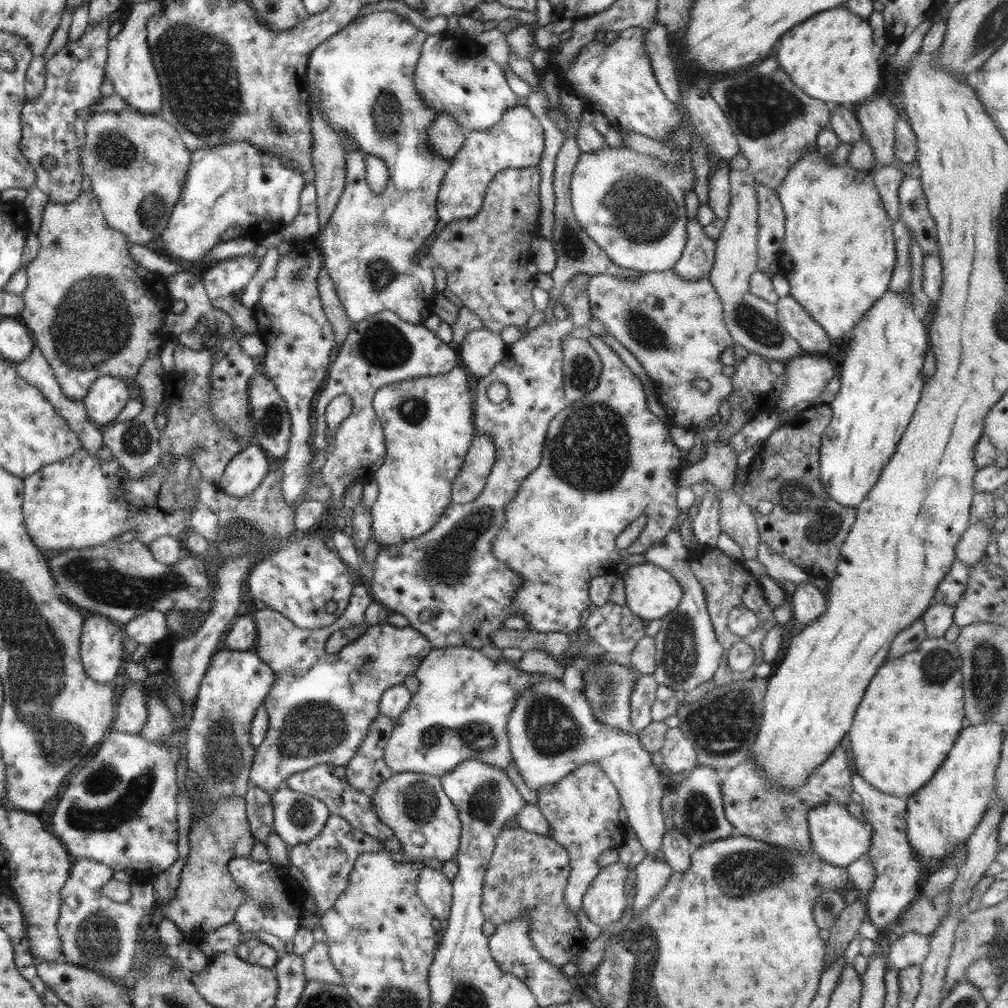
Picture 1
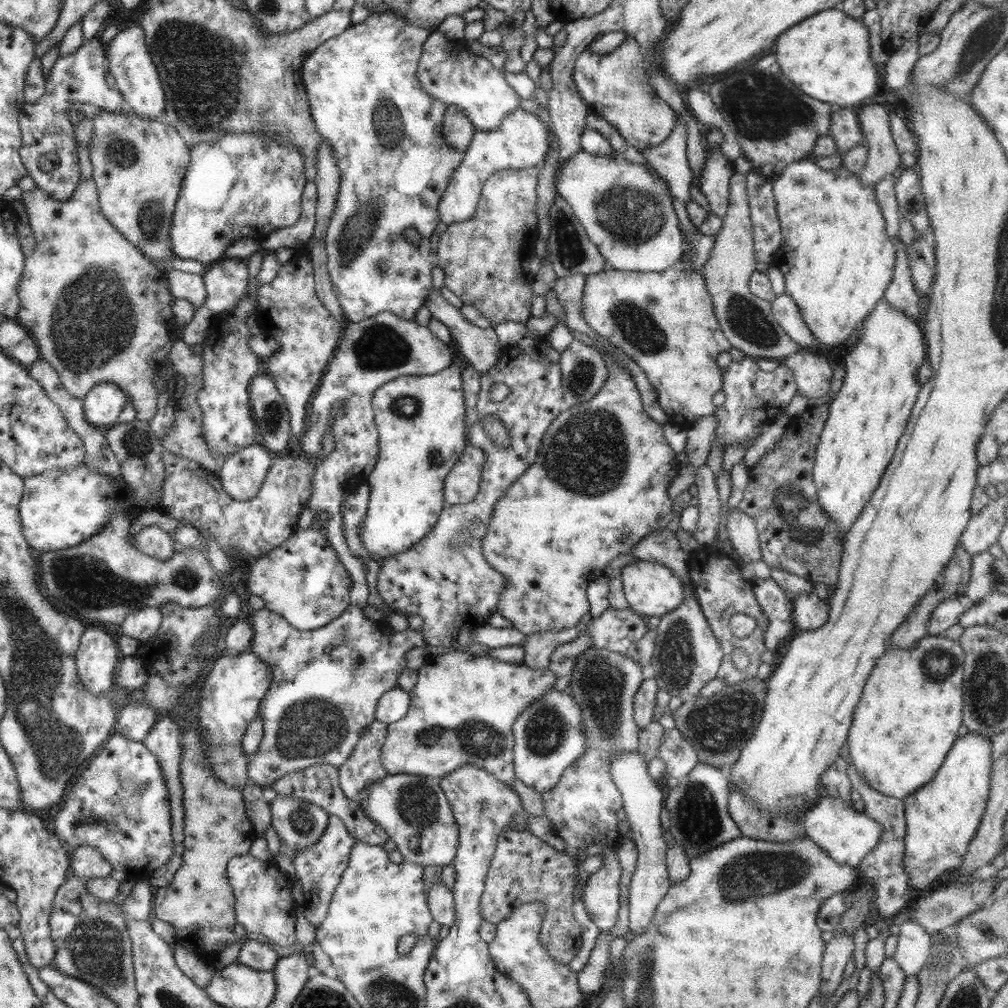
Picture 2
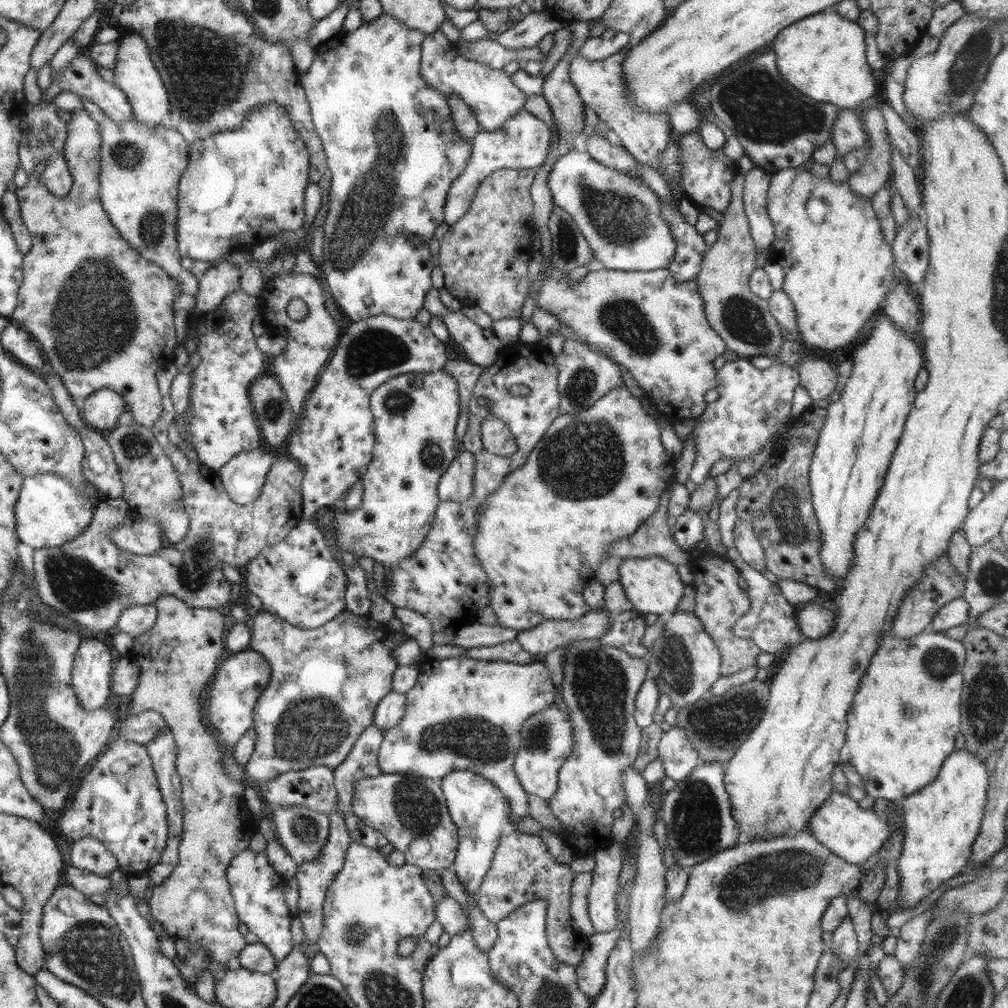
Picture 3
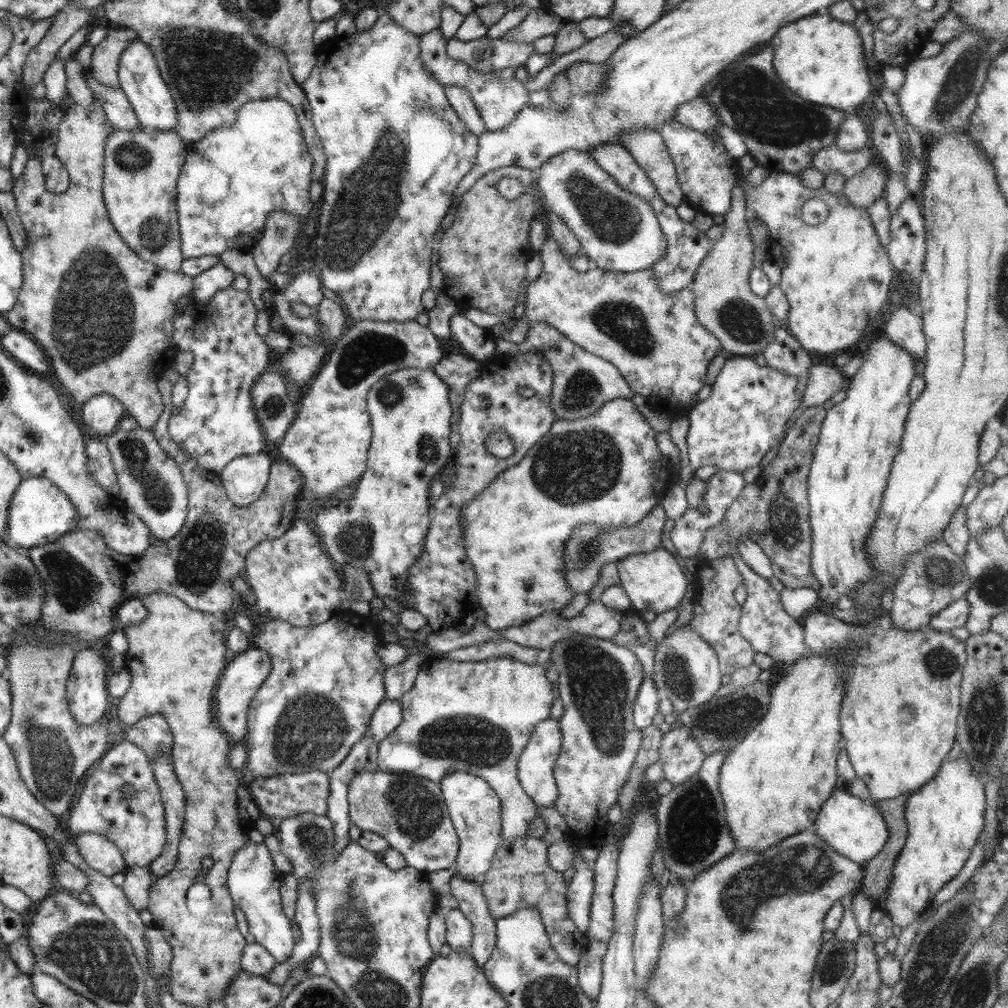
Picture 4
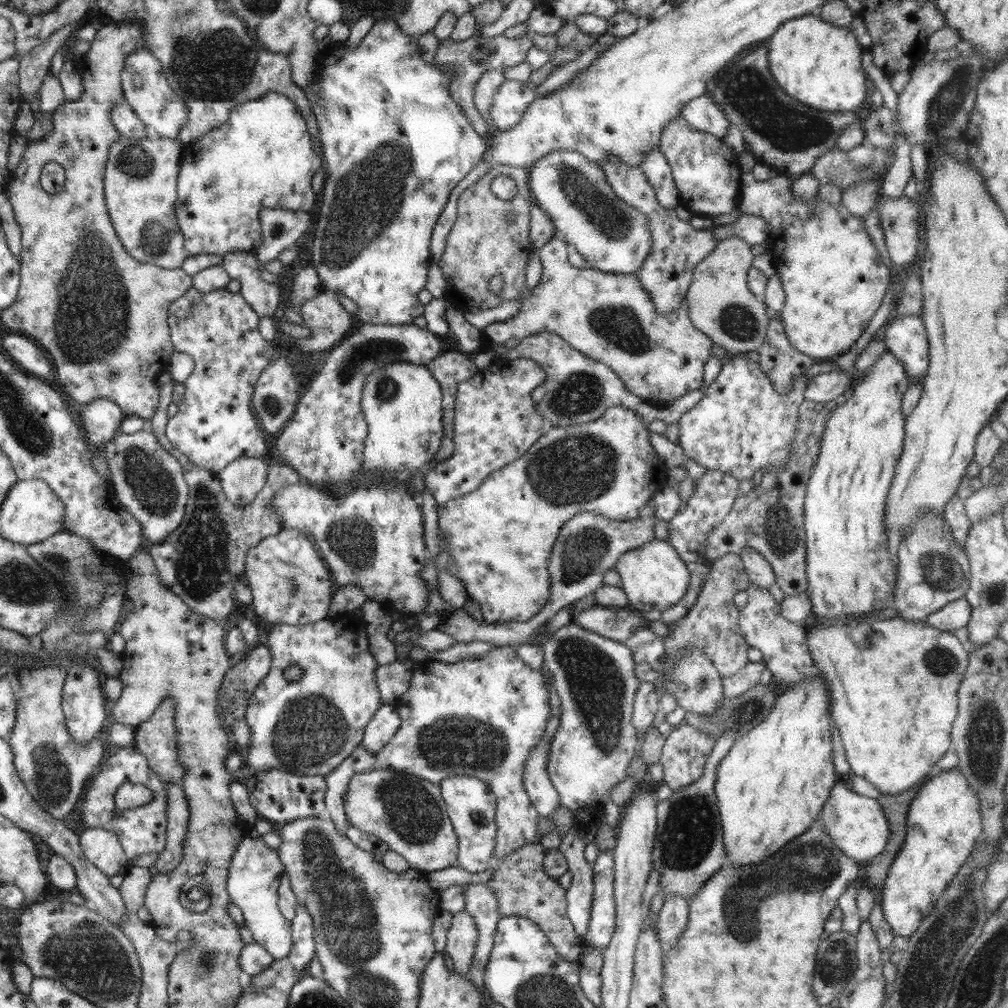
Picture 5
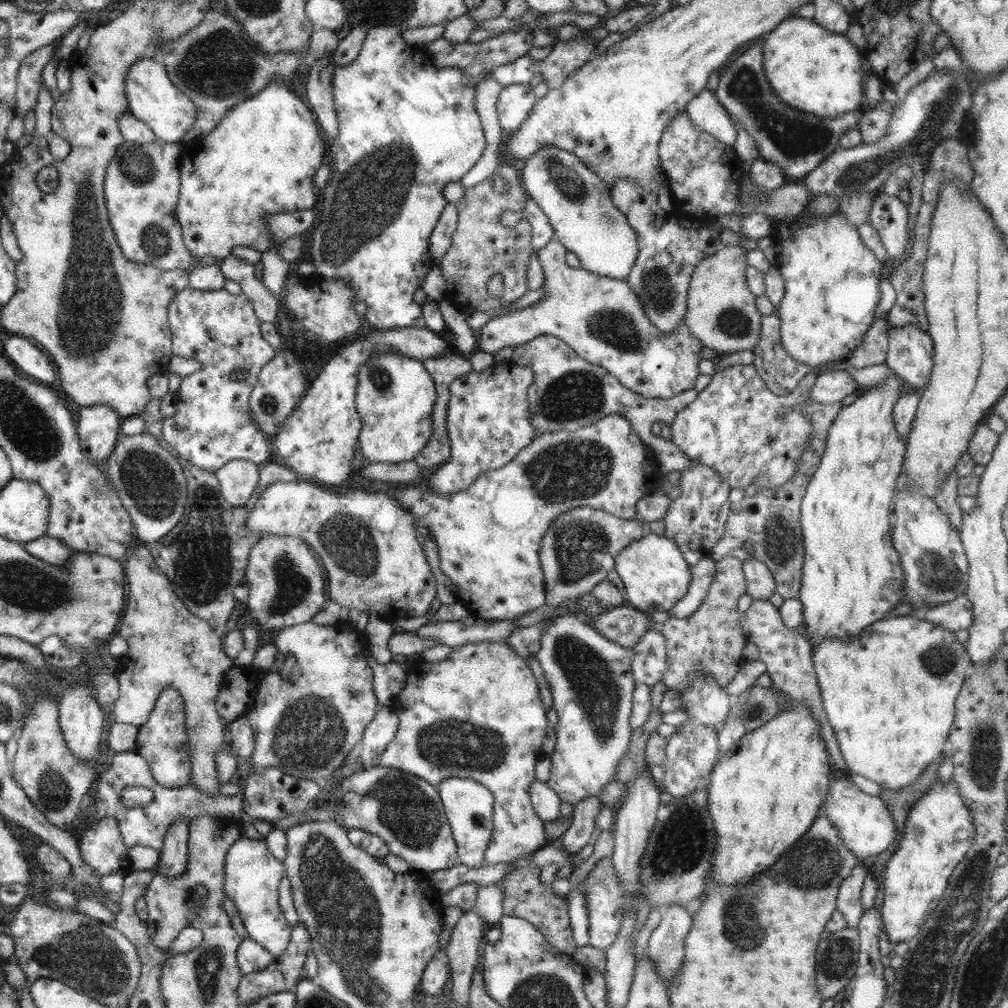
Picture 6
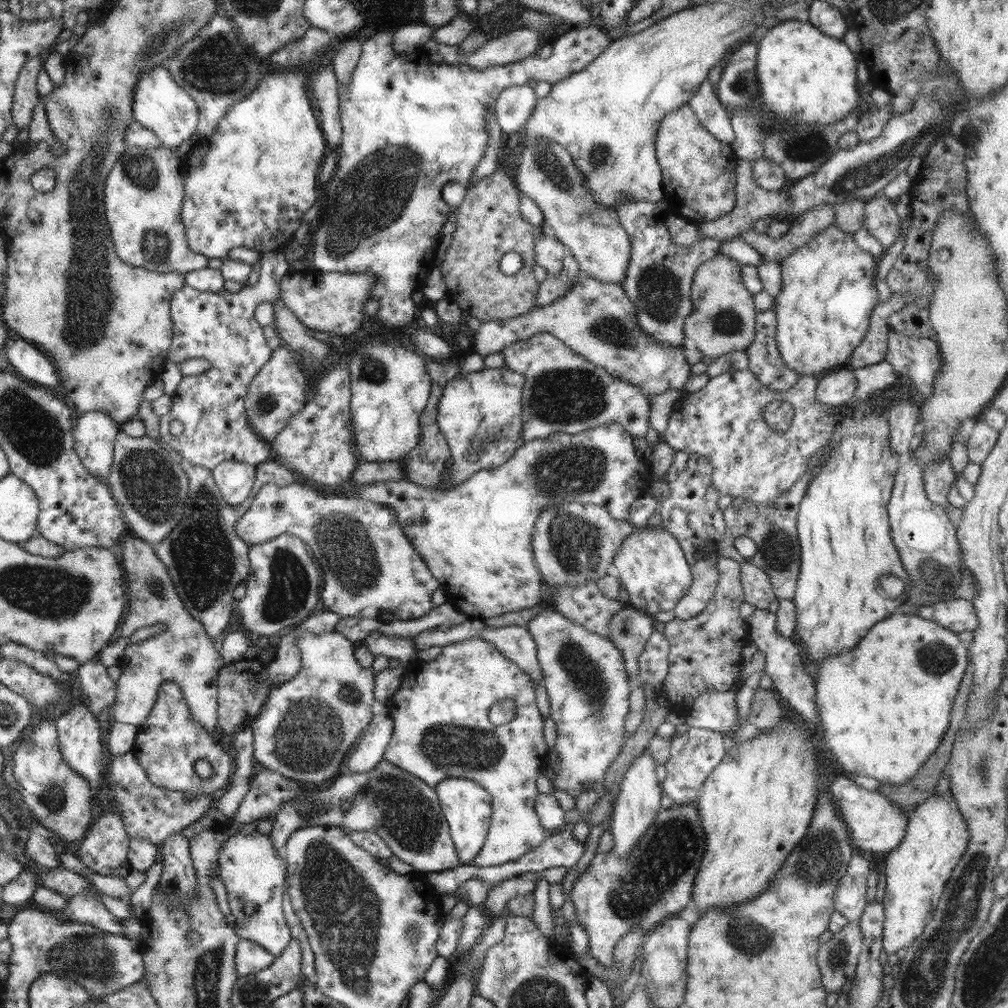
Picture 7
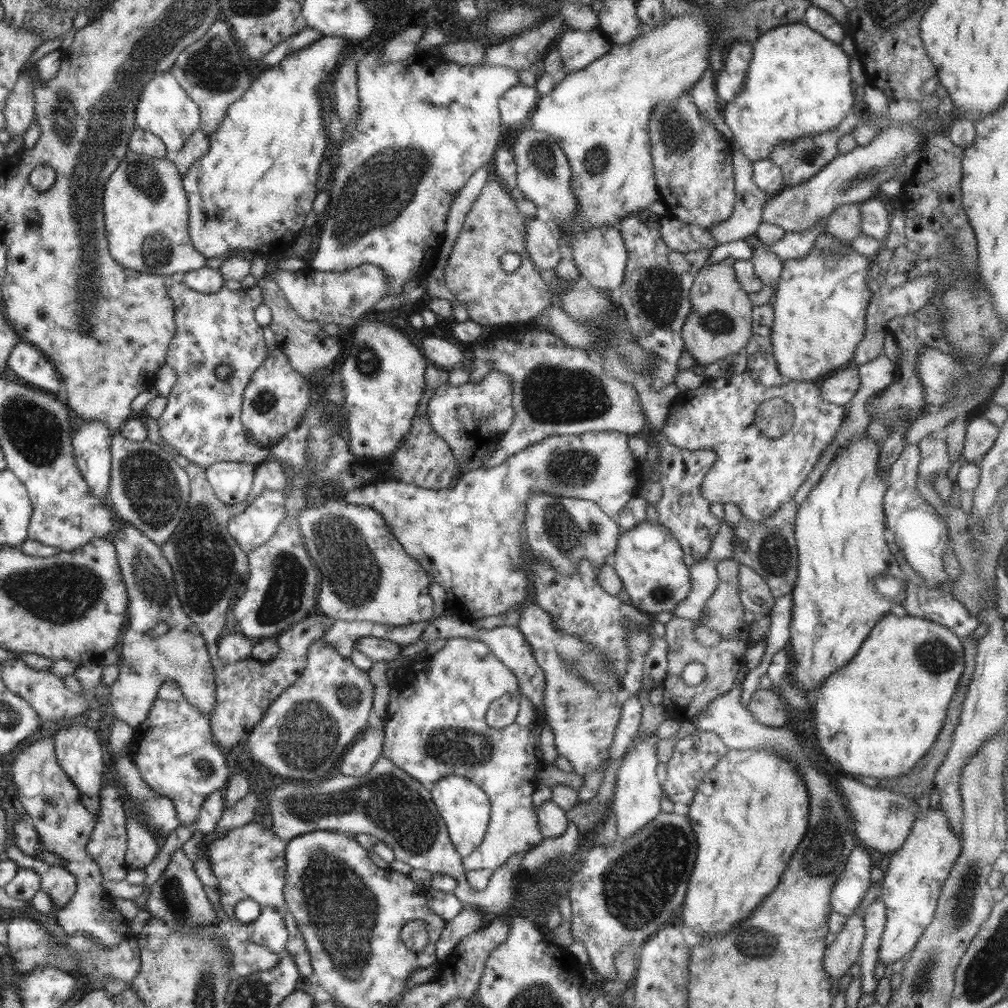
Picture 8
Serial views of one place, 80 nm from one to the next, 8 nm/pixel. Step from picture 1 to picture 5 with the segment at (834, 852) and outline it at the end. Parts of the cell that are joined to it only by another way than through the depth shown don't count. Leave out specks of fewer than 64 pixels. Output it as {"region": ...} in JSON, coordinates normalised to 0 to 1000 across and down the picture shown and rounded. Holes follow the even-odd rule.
{"region":[[[829,778],[813,806],[812,817],[820,823],[825,835],[842,851],[851,855],[872,849],[882,837],[883,820],[870,793],[845,785],[841,779]]]}

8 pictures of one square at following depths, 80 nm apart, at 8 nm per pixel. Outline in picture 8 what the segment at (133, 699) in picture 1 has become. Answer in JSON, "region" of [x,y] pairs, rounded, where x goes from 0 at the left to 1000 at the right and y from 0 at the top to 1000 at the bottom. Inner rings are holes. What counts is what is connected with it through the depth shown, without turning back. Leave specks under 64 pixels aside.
{"region":[[[169,674],[163,676],[145,714],[134,722],[127,742],[127,749],[142,775],[153,786],[172,794],[176,813],[181,819],[194,815],[204,791],[228,776],[225,754],[217,739],[211,735],[207,714],[190,699],[175,677]],[[200,754],[206,756],[207,766],[196,761],[196,756]]]}

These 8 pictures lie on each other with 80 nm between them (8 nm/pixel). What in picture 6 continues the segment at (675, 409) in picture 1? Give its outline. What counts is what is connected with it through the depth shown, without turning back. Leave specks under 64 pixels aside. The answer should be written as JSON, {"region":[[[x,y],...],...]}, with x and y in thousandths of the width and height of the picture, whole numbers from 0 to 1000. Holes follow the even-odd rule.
{"region":[[[551,236],[532,249],[541,274],[537,280],[541,290],[539,297],[511,311],[487,315],[474,327],[473,347],[490,352],[500,343],[510,345],[536,332],[546,331],[566,343],[581,359],[599,364],[619,383],[639,395],[667,395],[679,387],[688,385],[694,371],[692,359],[695,356],[692,349],[696,347],[697,341],[685,329],[679,317],[668,329],[655,329],[641,313],[635,297],[620,277],[611,278],[587,272],[577,265],[567,266],[561,257],[563,250],[563,246]]]}

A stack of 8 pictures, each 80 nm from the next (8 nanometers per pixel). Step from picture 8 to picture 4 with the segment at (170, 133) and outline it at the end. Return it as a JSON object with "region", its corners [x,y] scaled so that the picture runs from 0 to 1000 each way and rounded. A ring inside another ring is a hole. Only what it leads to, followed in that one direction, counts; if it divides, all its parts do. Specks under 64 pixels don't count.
{"region":[[[137,37],[120,54],[116,77],[118,87],[125,93],[139,126],[143,129],[173,130],[175,103],[159,73],[151,51]]]}

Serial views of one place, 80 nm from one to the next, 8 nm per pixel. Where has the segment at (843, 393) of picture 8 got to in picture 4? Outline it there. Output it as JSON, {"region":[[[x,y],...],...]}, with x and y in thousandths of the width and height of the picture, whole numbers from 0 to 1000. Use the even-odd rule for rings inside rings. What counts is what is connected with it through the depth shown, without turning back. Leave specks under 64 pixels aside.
{"region":[[[815,361],[802,365],[802,378],[798,387],[796,403],[813,403],[821,400],[826,391],[838,386],[840,377],[832,365]]]}

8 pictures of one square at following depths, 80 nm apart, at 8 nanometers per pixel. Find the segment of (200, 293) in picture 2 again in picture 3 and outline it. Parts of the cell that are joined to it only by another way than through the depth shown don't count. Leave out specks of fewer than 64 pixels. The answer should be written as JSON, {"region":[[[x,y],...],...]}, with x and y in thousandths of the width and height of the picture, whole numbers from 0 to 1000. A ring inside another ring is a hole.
{"region":[[[84,96],[81,102],[87,114],[97,123],[99,129],[99,196],[101,204],[110,221],[123,236],[134,246],[139,254],[162,266],[171,276],[179,279],[180,292],[194,294],[196,275],[181,266],[179,251],[175,240],[176,192],[178,179],[188,161],[188,143],[168,123],[158,125],[143,124],[133,117],[131,120],[115,122],[107,117],[99,106]]]}

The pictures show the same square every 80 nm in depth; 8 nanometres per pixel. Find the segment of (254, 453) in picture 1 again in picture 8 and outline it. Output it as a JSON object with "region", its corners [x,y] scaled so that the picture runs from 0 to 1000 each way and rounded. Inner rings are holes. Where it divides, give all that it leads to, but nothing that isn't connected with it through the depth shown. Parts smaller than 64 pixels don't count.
{"region":[[[213,458],[203,465],[212,490],[224,501],[242,498],[252,486],[252,467],[255,461],[243,458]]]}

